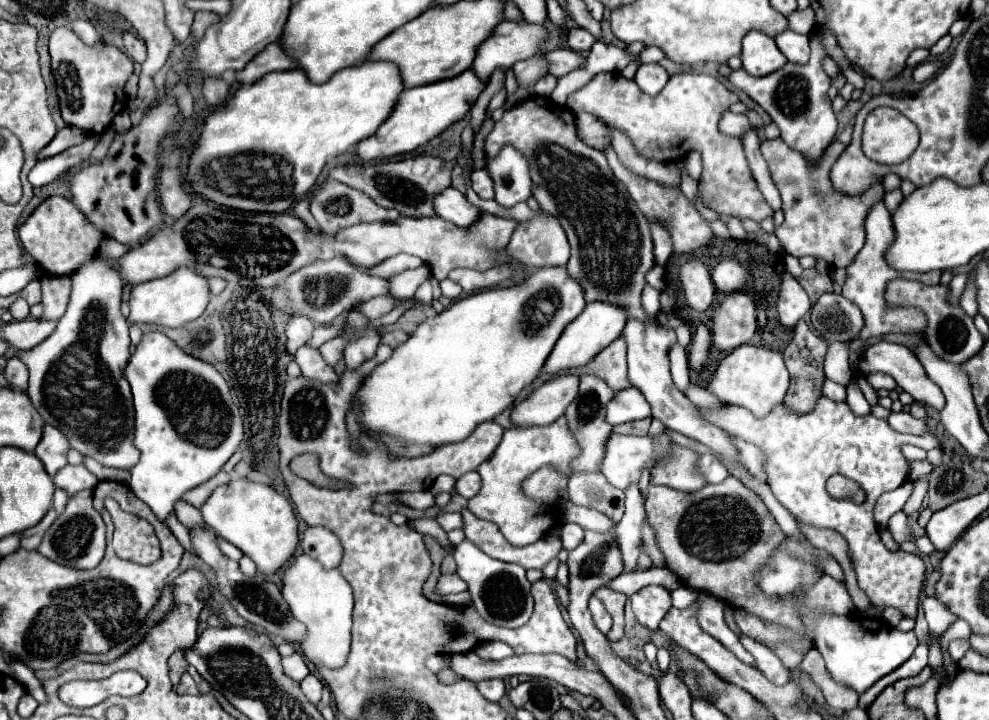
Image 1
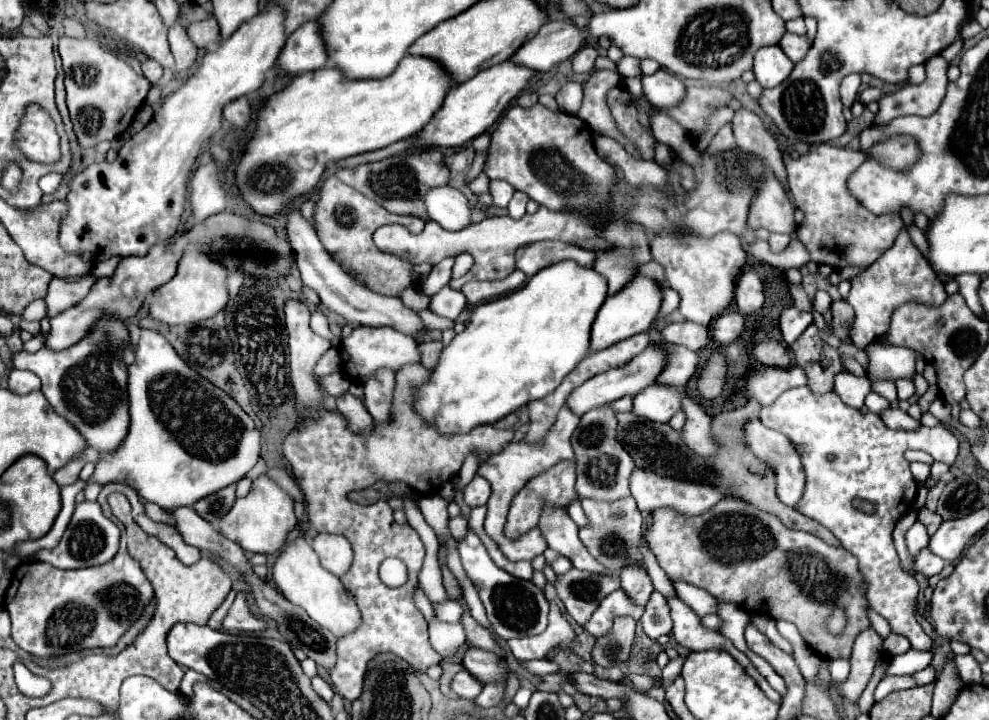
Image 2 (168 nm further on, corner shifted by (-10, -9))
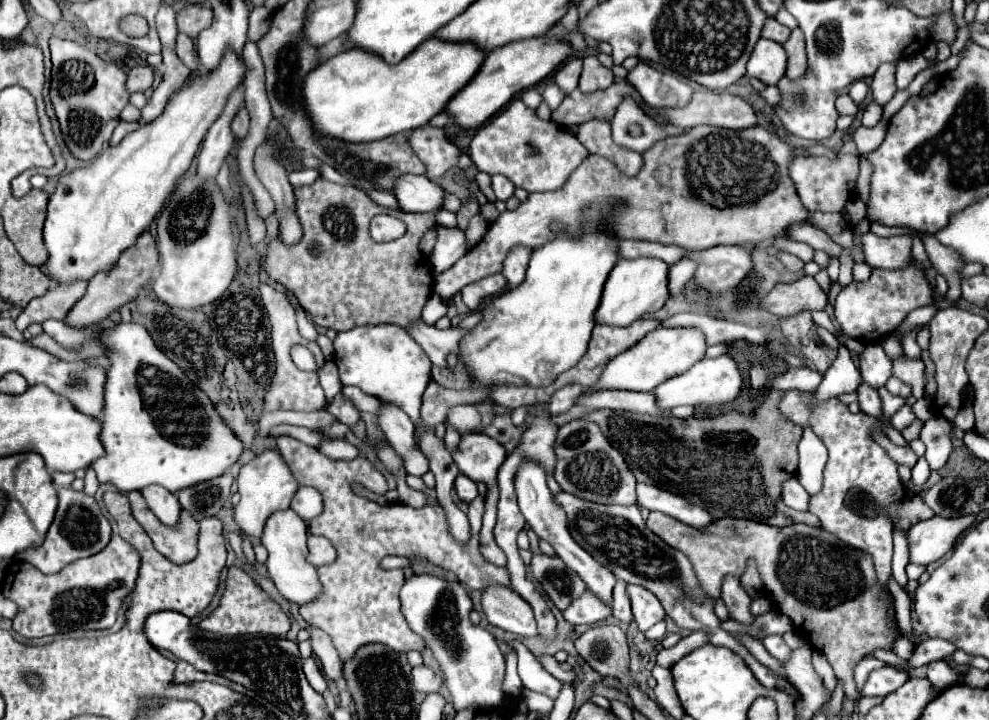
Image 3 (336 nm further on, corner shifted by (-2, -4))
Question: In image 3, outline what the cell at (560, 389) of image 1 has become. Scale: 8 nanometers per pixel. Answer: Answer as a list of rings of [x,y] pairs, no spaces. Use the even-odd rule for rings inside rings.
[[[656,328],[654,332],[648,332],[640,344],[634,344],[634,348],[628,348],[626,352],[618,354],[614,360],[610,360],[598,378],[594,386],[590,386],[590,392],[602,390],[602,388],[616,388],[616,390],[636,390],[636,392],[648,392],[656,388],[660,382],[678,376],[686,372],[692,364],[702,360],[702,354],[706,350],[704,334],[694,328]]]

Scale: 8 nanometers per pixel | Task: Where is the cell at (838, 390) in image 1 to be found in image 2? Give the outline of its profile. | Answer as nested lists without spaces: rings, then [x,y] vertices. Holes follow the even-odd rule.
[[[844,369],[834,379],[834,391],[846,405],[860,409],[864,405],[864,397],[872,391],[872,387],[870,387],[868,377],[858,377]]]

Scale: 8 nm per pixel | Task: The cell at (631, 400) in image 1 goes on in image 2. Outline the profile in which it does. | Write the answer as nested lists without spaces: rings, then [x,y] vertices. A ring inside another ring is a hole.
[[[650,385],[634,397],[634,413],[650,417],[650,421],[668,423],[682,409],[682,399],[688,395],[688,385]]]

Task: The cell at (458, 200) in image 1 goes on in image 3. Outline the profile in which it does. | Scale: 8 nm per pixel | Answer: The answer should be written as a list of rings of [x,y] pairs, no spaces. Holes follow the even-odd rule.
[[[406,174],[394,186],[394,196],[404,212],[436,212],[444,206],[444,194],[444,188],[426,176]]]

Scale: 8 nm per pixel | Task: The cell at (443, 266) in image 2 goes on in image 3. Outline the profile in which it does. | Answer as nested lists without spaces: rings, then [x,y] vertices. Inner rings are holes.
[[[438,226],[438,242],[432,250],[432,268],[434,274],[440,274],[444,270],[448,270],[456,260],[460,260],[466,254],[466,238],[464,232],[458,228],[444,228]]]

